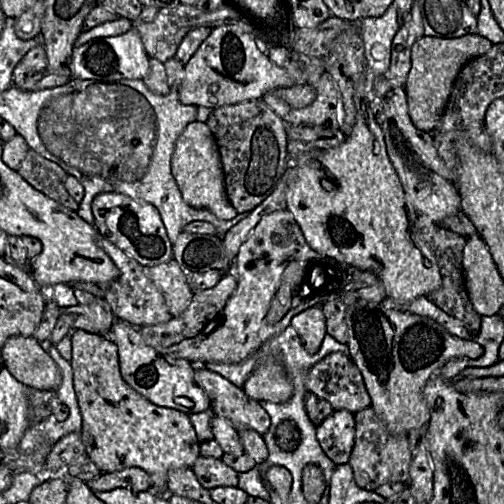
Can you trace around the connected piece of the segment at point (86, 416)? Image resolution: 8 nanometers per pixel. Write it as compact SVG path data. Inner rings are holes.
M72 330L73 385L82 416L81 436L86 455L101 473L116 472L130 467L139 467L151 477L152 490L158 495L168 494L168 472L176 468L192 468L200 456L200 443L189 415L179 410L158 406L125 382L120 373L118 349L108 335Z

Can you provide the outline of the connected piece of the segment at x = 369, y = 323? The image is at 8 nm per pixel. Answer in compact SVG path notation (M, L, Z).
M357 299L347 303L345 318L349 356L363 376L371 397L371 407L393 435L407 435L410 430L429 423L430 411L424 396L424 388L428 380L438 374L448 361L455 358L476 359L484 353L483 346L477 342L454 336L435 320L401 310L397 306L383 306L381 303Z

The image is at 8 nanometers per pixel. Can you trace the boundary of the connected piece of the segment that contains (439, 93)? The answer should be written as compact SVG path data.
M477 33L453 39L422 36L412 45L411 67L404 90L408 112L416 128L432 133L439 126L459 71L468 61L487 53L493 45Z

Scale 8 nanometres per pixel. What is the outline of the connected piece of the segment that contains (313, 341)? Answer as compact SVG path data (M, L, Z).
M310 307L295 315L291 319L290 326L302 339L302 345L309 354L319 351L327 334L326 318L321 307Z

